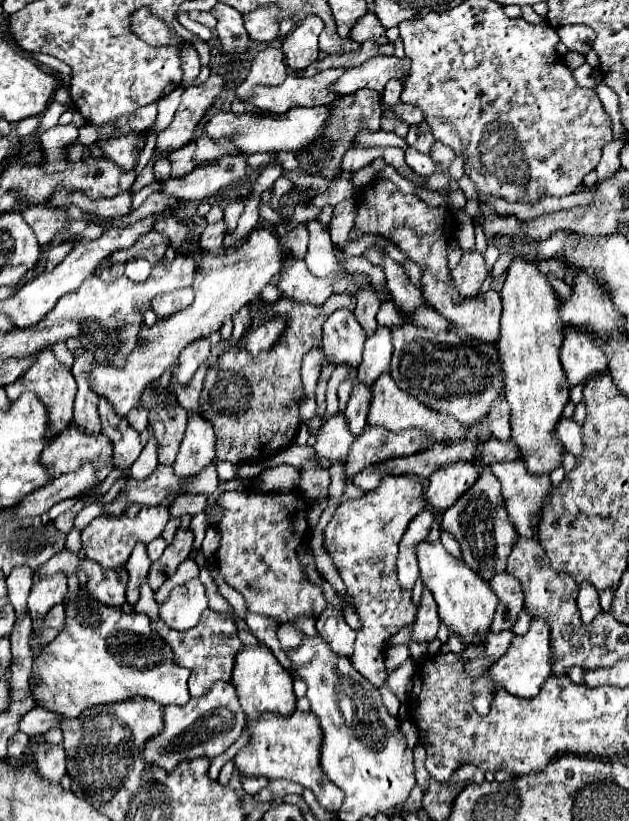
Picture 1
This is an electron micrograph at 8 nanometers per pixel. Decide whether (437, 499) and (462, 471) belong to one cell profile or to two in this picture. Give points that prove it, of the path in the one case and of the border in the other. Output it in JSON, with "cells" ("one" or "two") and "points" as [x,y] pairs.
{"cells":"one","points":[[449,478]]}

